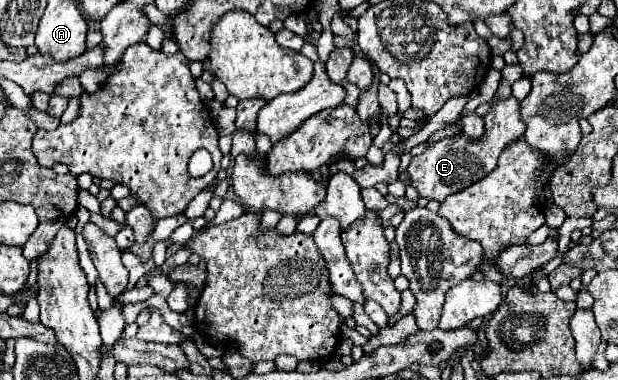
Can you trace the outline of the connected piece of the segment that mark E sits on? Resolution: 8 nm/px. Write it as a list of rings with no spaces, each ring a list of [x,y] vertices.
[[[516,97],[494,103],[494,107],[484,117],[486,133],[480,141],[472,141],[466,135],[458,135],[452,139],[442,139],[442,141],[434,143],[422,155],[412,157],[412,163],[408,165],[408,173],[410,173],[412,185],[416,187],[420,197],[444,201],[448,195],[458,193],[460,189],[466,189],[468,181],[480,181],[488,173],[492,173],[492,169],[496,169],[496,165],[498,165],[500,153],[508,145],[524,139],[526,129],[524,129],[524,123],[520,119],[518,105],[520,103]]]

